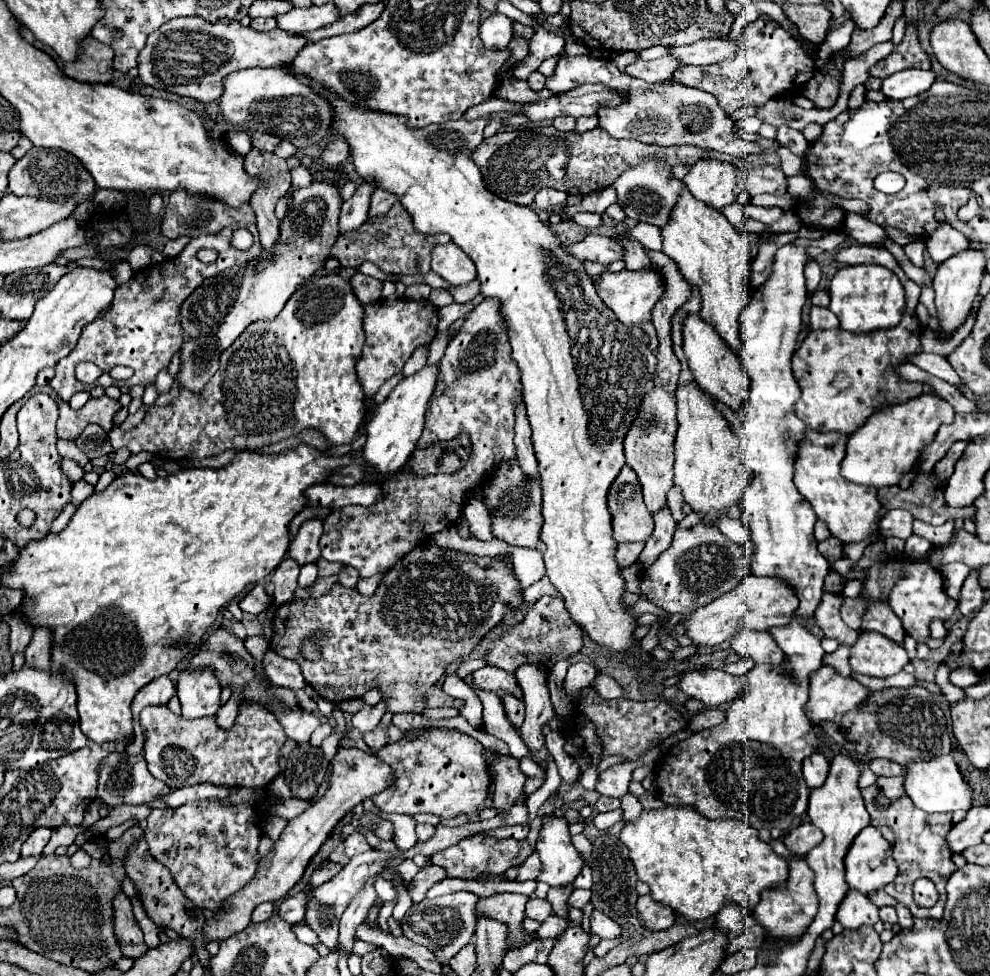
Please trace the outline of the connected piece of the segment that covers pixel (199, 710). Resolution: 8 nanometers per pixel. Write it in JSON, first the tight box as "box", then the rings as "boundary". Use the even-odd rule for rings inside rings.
{"box":[178,668,220,718],"boundary":[[[206,668],[206,672],[180,672],[178,700],[184,718],[214,716],[220,708],[220,684],[212,670]]]}

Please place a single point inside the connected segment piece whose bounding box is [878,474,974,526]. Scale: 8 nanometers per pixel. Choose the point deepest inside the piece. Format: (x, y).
(924, 499)

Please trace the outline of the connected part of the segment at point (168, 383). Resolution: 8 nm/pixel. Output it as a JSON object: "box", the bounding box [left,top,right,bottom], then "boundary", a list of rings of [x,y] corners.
{"box":[156,370,174,394],"boundary":[[[162,370],[160,374],[158,374],[158,378],[156,378],[156,390],[160,392],[160,394],[166,394],[170,388],[172,388],[172,382],[174,382],[174,378],[168,374],[168,370]]]}

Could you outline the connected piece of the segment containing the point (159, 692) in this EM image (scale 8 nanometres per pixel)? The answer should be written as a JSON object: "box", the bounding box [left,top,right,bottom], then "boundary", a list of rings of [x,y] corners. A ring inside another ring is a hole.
{"box":[132,676,176,716],"boundary":[[[168,676],[154,678],[150,684],[140,688],[138,694],[134,696],[134,700],[132,700],[132,714],[138,716],[140,710],[144,706],[150,706],[150,704],[166,704],[174,696],[174,692],[176,692],[174,682]]]}

